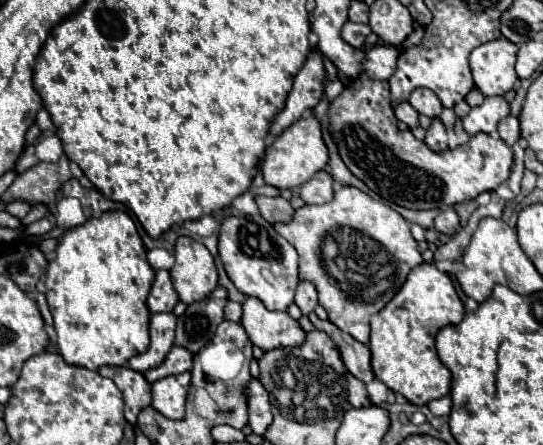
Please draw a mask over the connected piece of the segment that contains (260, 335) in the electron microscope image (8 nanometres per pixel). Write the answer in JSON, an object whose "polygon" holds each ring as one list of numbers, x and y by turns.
{"polygon":[[247,297,241,307,241,327,249,335,249,341,263,351,299,347,303,343,305,331,285,311,269,311,257,297]]}

